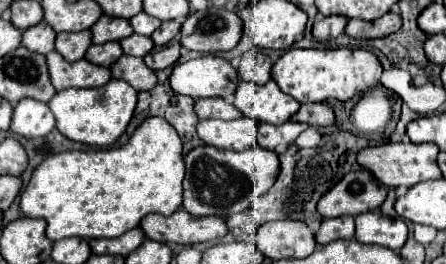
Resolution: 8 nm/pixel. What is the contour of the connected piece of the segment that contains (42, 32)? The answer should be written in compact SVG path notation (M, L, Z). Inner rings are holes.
M44 20L38 22L36 26L24 30L24 34L22 34L22 46L28 48L30 52L38 52L38 54L52 52L54 40L56 40L54 28L50 28L50 24L46 24Z

